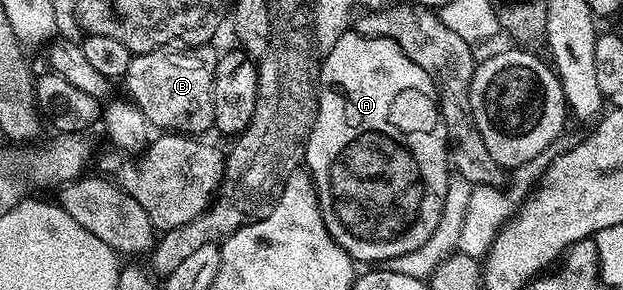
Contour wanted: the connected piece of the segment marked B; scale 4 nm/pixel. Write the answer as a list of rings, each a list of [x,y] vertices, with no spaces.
[[[213,45],[199,47],[185,47],[184,49],[162,49],[160,51],[148,51],[142,55],[133,55],[131,65],[127,65],[127,73],[123,80],[123,86],[129,90],[132,106],[141,111],[146,124],[161,127],[157,129],[169,129],[172,123],[182,119],[194,127],[197,133],[210,130],[213,127],[213,82],[215,81],[215,65],[219,58],[219,51]]]

